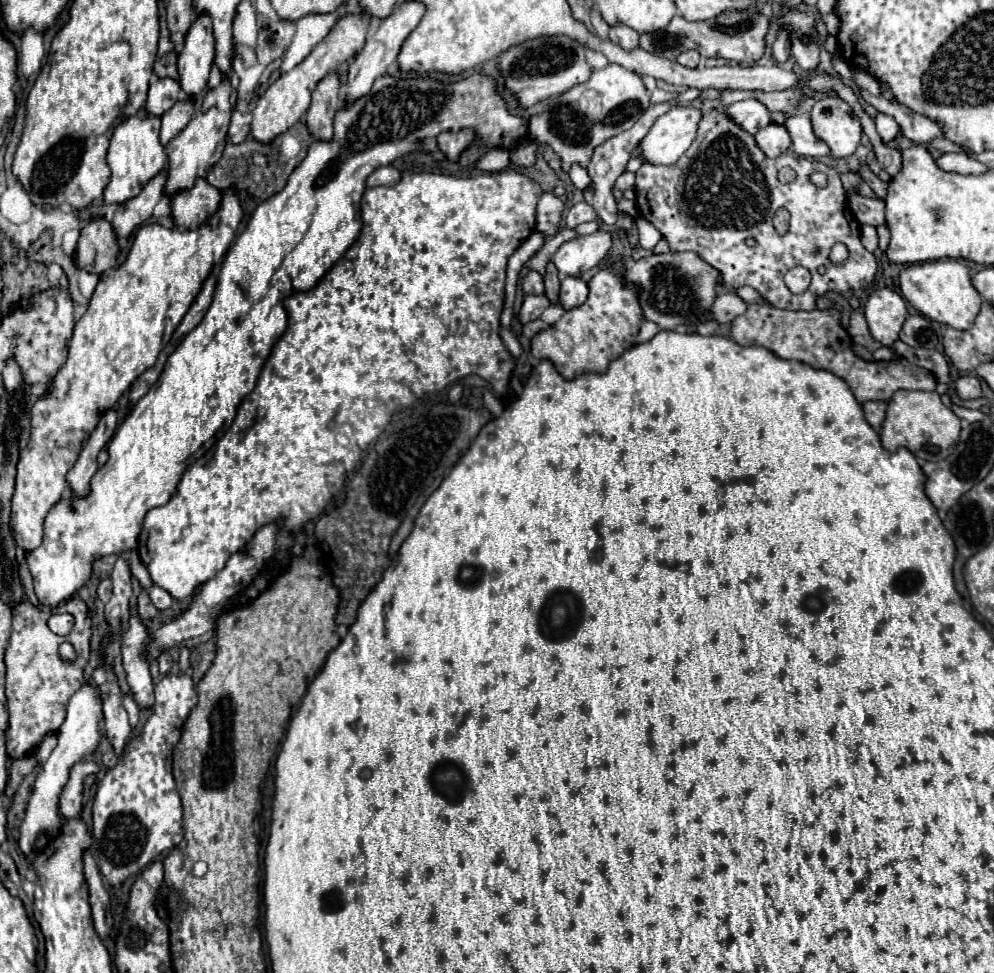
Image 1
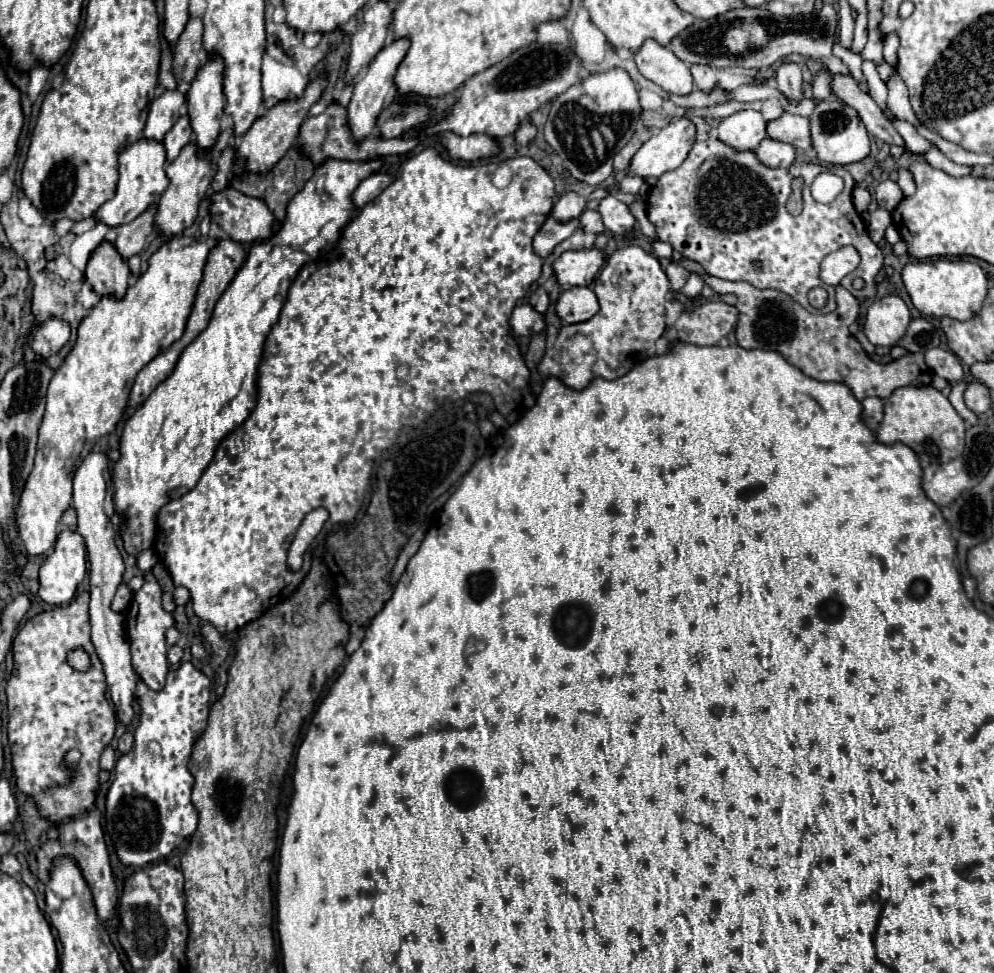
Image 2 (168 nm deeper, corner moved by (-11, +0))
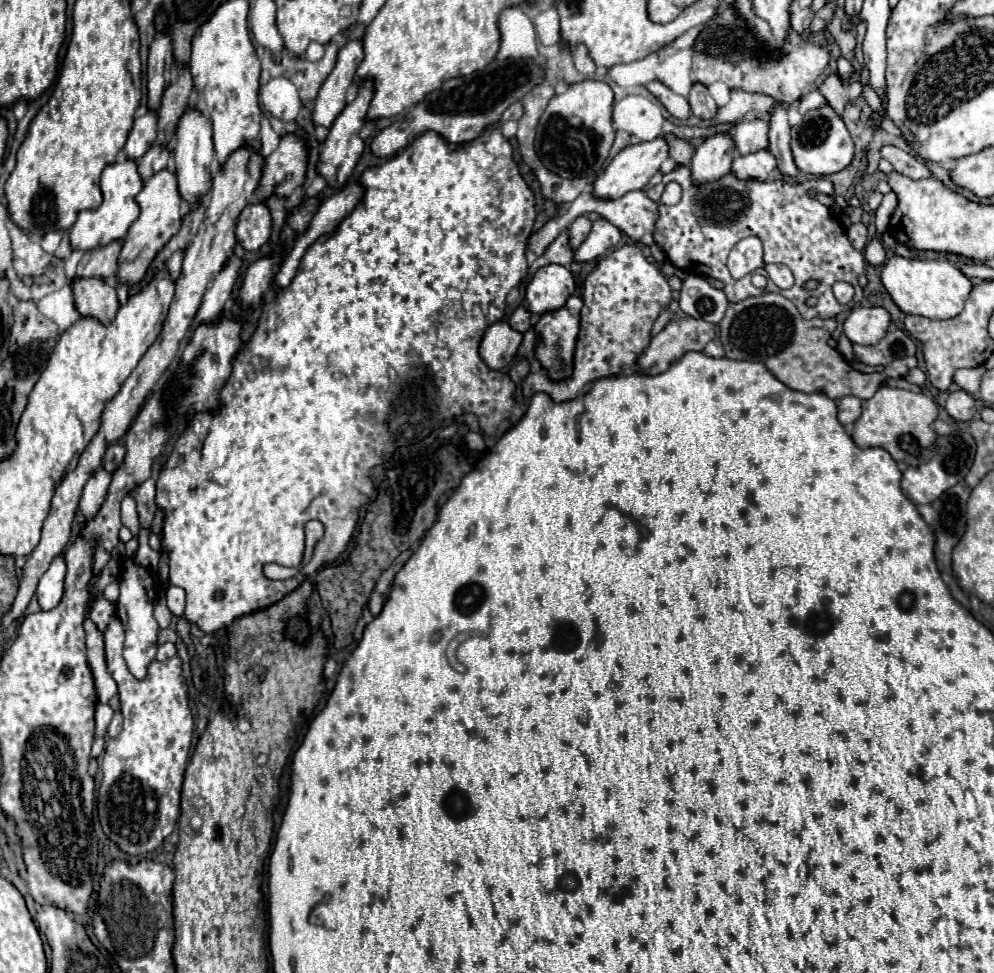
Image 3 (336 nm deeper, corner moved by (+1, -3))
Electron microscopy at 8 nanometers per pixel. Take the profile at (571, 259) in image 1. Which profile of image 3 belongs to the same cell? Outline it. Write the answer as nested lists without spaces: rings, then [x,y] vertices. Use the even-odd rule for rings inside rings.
[[[546,265],[540,267],[526,285],[524,299],[530,313],[542,315],[564,307],[570,295],[574,295],[572,273],[562,265]]]

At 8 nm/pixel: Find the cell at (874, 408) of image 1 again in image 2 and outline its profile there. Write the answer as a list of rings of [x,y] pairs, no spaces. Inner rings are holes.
[[[868,398],[862,402],[862,406],[864,406],[862,418],[864,418],[866,426],[876,430],[884,418],[884,402],[880,398]]]

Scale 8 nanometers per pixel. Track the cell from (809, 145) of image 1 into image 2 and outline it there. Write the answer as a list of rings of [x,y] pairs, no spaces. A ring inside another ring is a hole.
[[[784,112],[778,120],[768,122],[768,136],[788,142],[794,148],[812,150],[812,138],[810,138],[810,120],[804,116],[794,116]]]

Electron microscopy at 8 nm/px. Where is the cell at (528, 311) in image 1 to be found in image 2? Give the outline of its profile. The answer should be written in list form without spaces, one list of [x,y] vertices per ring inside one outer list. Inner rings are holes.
[[[522,304],[522,306],[514,308],[512,318],[510,318],[510,326],[512,326],[512,334],[528,336],[528,334],[544,332],[546,320],[544,320],[544,314],[536,312],[530,304]]]

